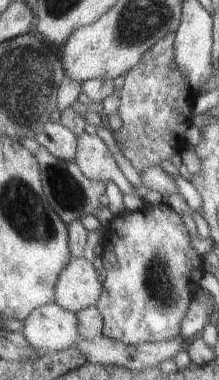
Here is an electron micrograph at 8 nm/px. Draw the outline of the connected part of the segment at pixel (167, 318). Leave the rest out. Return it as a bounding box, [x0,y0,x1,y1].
[96,202,202,345]

